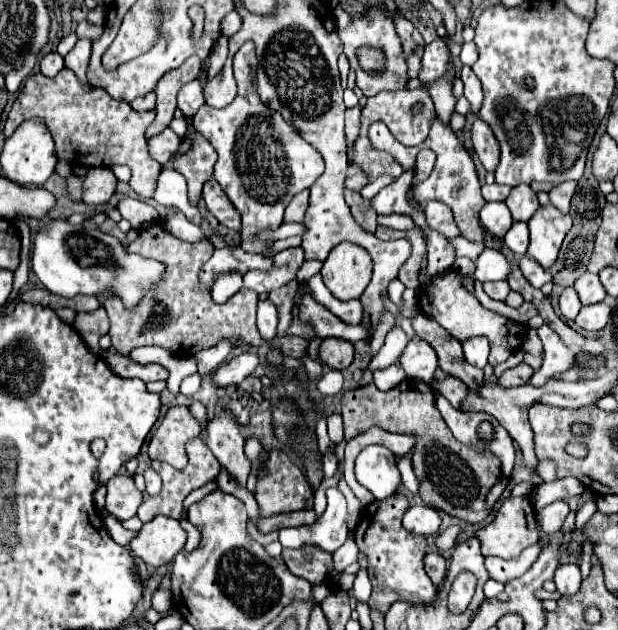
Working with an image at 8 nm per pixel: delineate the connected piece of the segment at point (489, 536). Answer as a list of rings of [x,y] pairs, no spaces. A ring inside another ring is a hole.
[[[508,496],[500,502],[498,514],[494,516],[494,520],[476,530],[474,536],[480,540],[483,555],[497,556],[500,558],[508,559],[515,558],[530,544],[538,542],[538,530],[536,530],[536,514],[534,514],[534,506],[530,502],[530,496]]]

